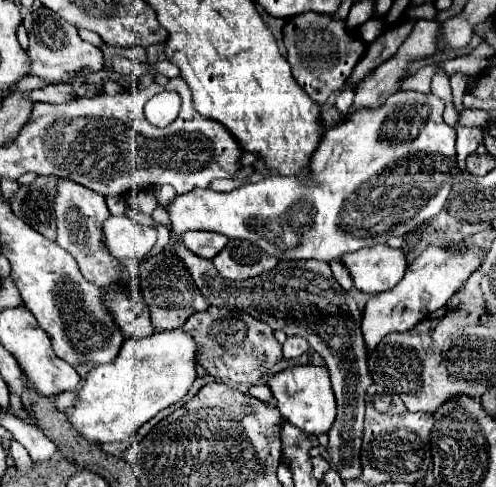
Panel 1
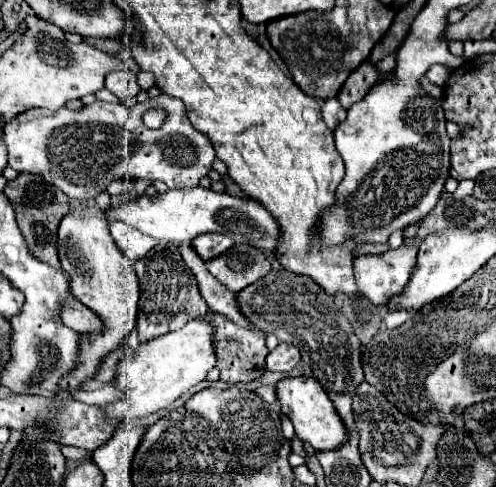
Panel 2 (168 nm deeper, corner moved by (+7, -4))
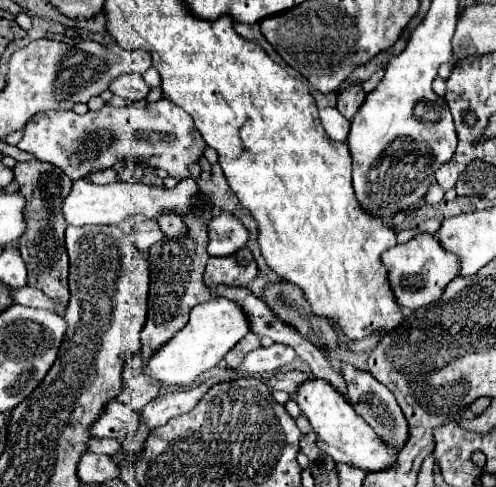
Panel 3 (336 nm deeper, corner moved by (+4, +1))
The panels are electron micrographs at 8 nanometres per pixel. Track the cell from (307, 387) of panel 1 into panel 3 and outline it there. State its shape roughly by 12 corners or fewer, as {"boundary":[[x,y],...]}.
{"boundary":[[325,381],[295,401],[335,463],[395,465],[397,449]]}

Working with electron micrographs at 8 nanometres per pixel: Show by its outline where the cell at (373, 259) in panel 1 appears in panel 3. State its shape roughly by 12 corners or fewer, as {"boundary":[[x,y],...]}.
{"boundary":[[429,233],[383,253],[399,305],[439,301],[459,257]]}

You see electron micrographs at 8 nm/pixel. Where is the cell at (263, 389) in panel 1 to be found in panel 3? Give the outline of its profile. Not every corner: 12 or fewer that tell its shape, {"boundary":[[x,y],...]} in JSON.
{"boundary":[[305,371],[277,373],[267,379],[269,389],[295,395],[299,383],[311,379]]}

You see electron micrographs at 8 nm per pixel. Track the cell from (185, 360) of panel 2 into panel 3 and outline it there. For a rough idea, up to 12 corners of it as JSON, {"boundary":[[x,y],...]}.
{"boundary":[[225,297],[191,309],[145,373],[164,392],[193,389],[251,325]]}

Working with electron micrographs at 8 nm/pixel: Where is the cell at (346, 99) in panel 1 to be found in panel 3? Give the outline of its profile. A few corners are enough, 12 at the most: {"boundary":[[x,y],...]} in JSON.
{"boundary":[[335,107],[319,111],[327,135],[345,143],[347,121]]}

